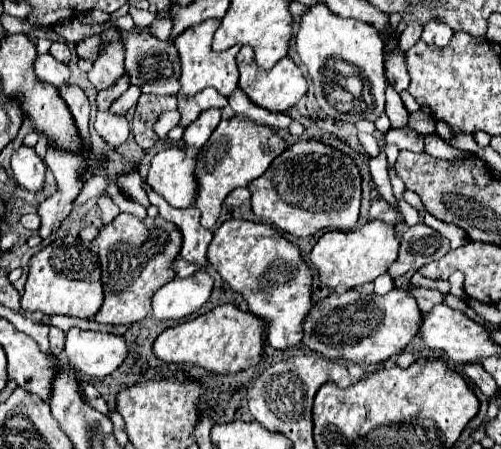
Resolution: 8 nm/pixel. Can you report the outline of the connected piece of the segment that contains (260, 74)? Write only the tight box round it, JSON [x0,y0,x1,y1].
[237,46,307,112]

